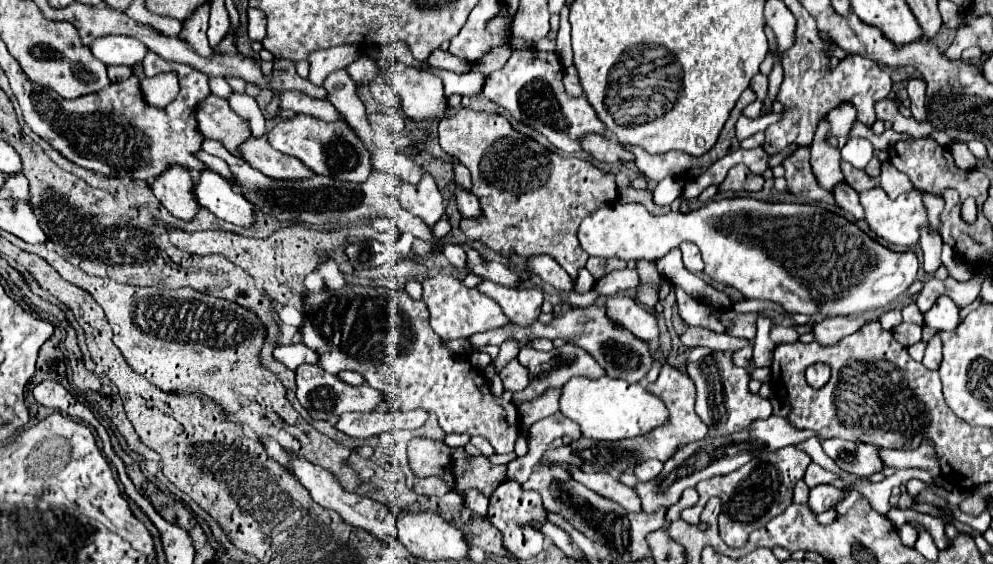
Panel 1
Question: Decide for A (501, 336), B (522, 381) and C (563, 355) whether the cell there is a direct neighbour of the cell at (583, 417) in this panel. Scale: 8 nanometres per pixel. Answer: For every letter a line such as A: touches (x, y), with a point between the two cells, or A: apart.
A: touches (623, 379)
B: apart
C: touches (584, 377)

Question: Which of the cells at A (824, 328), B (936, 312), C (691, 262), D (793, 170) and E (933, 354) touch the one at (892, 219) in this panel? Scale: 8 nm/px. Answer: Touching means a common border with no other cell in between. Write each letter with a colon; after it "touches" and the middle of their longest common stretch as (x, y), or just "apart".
A: apart
B: apart
C: apart
D: apart
E: apart

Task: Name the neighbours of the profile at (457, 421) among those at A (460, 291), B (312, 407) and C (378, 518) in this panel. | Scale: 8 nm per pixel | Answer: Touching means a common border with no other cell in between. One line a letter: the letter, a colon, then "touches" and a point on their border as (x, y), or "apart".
A: touches (429, 320)
B: touches (375, 389)
C: apart

